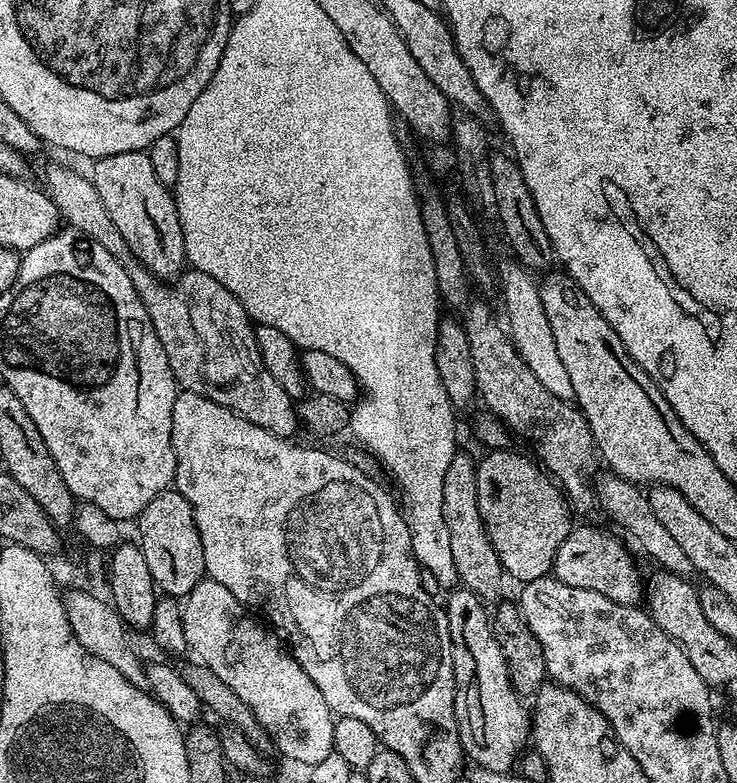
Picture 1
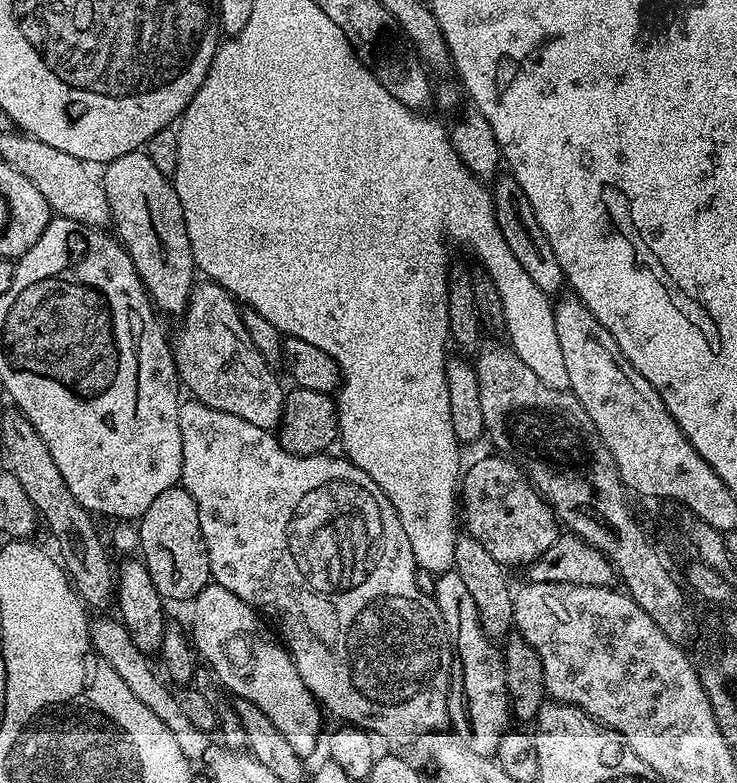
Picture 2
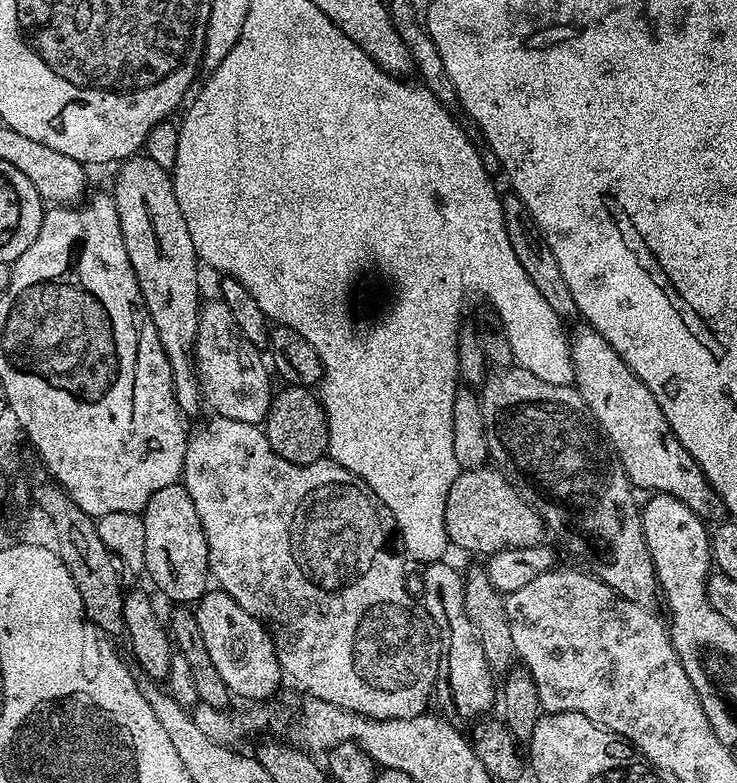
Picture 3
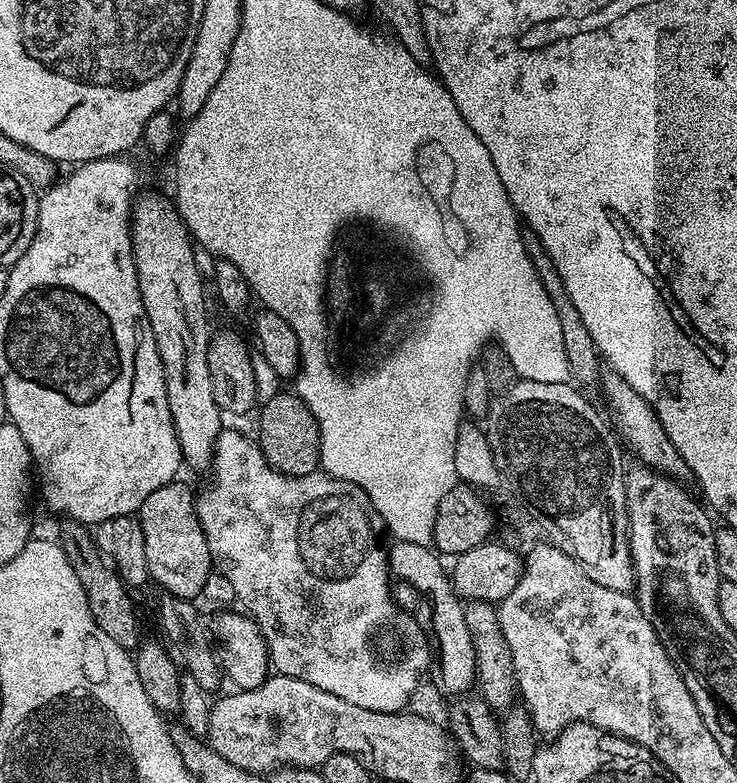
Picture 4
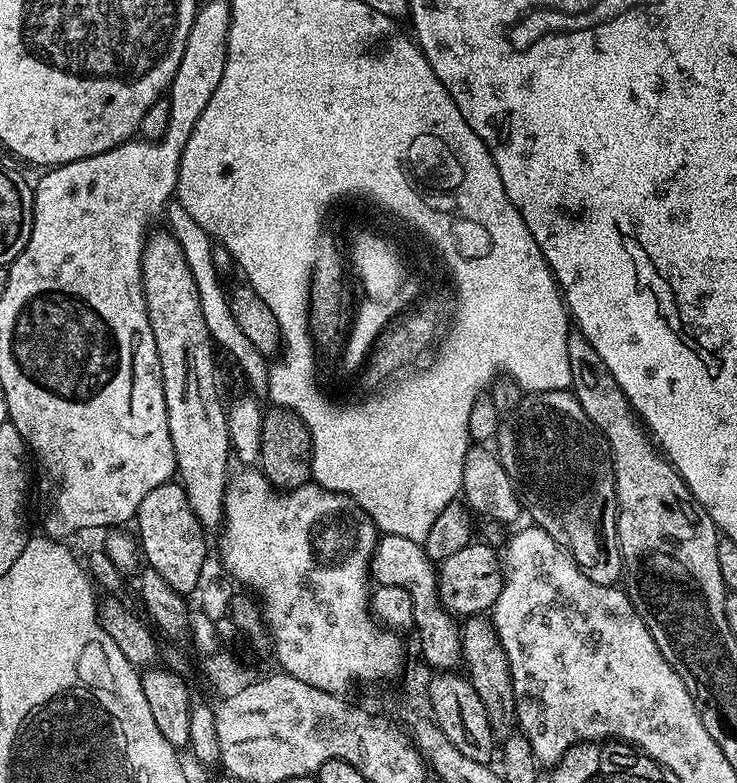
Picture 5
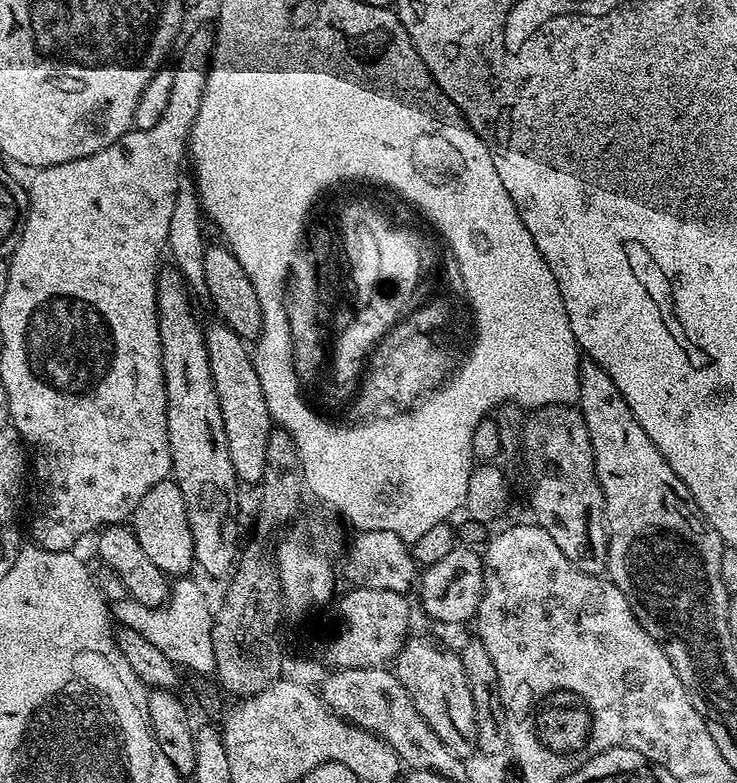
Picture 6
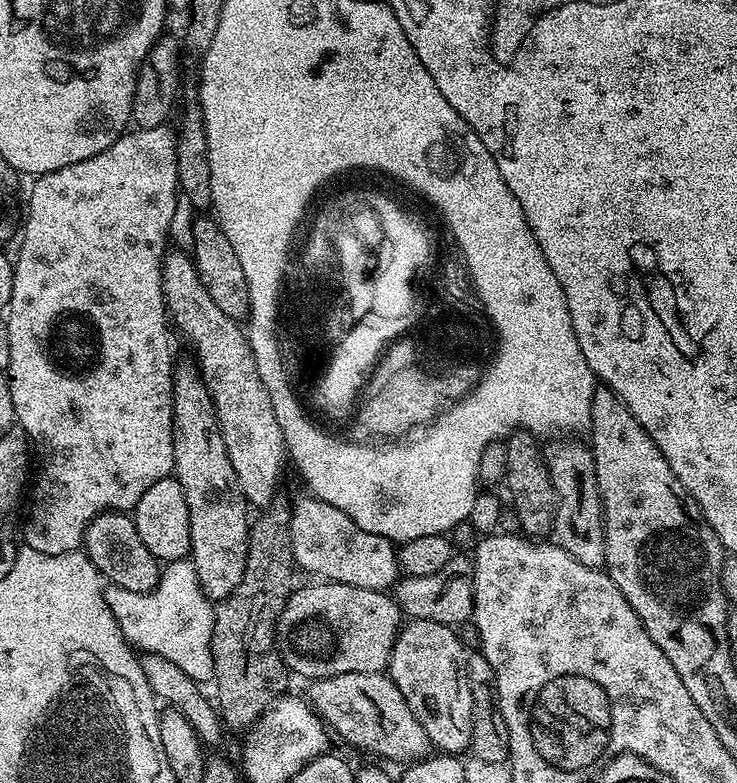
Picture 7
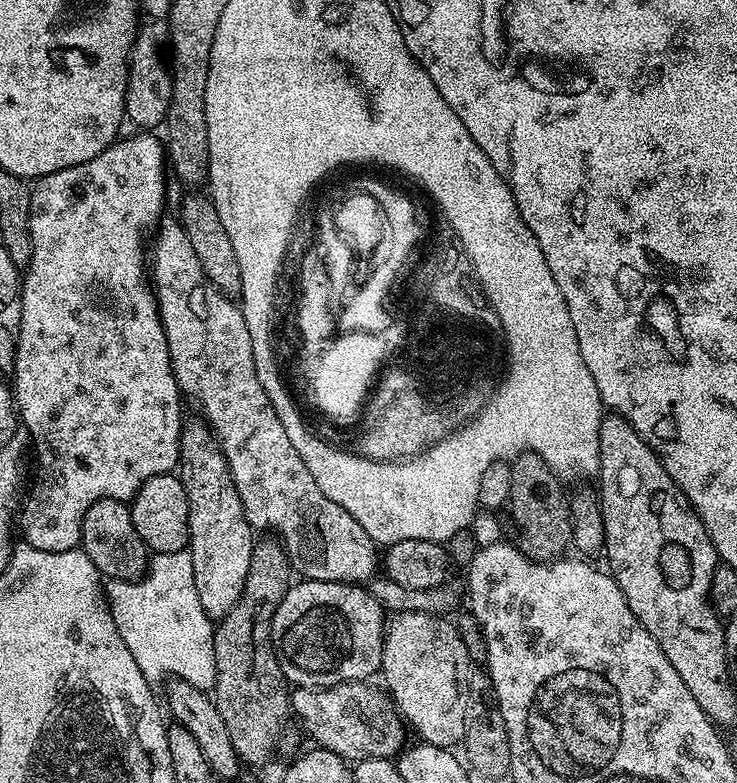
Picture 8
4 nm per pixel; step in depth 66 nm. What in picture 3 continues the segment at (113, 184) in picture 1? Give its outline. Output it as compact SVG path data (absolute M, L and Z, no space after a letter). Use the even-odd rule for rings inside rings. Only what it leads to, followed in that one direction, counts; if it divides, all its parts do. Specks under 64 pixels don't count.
M143 154L123 161L119 168L110 195L116 201L122 242L126 242L126 254L142 290L150 322L154 322L154 330L158 330L162 350L170 362L176 401L181 413L191 418L202 408L200 380L196 376L193 356L202 307L201 265L194 242L190 242L190 230L186 230L186 218L182 218L182 210L178 210L169 169L158 166L158 162Z

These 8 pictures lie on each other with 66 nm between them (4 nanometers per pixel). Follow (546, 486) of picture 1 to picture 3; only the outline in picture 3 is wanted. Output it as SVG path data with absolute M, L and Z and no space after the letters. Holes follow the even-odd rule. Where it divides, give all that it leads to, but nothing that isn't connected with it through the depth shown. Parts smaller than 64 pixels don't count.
M495 466L465 468L457 474L446 494L444 525L449 545L464 552L491 554L507 548L535 548L546 536L544 519Z

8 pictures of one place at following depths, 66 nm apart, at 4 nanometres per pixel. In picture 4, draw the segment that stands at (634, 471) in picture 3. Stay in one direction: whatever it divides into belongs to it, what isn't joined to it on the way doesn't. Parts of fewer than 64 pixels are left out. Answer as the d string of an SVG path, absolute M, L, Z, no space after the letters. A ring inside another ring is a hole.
M605 375L602 380L603 388L604 400L612 411L612 420L616 423L621 438L628 443L629 450L640 459L637 461L669 478L687 477L689 471L686 462L682 462L678 450L674 450L674 444L670 442L670 438L666 438L666 430L662 430L662 424L658 422L655 410L620 376Z

